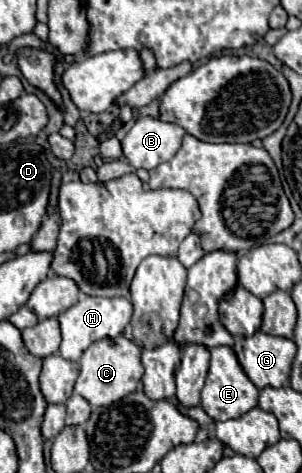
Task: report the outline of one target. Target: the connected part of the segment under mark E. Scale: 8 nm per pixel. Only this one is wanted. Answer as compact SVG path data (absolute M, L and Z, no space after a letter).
M215 347L211 349L211 363L209 363L209 375L205 381L205 387L201 391L201 407L213 421L229 421L245 415L253 407L257 407L259 389L249 381L249 377L243 373L235 353L231 347Z

